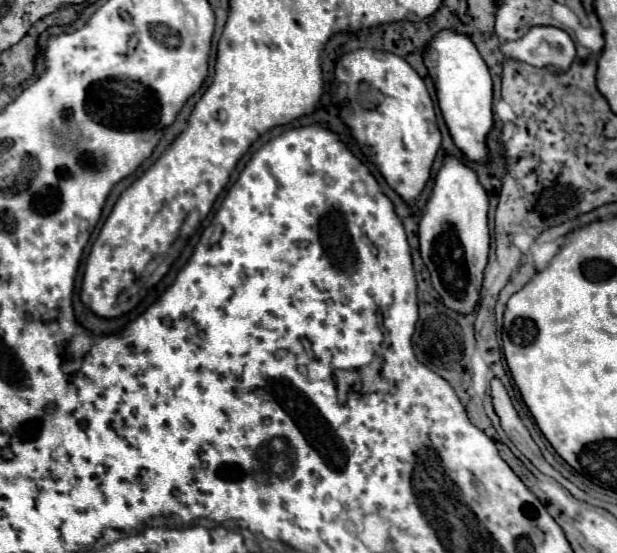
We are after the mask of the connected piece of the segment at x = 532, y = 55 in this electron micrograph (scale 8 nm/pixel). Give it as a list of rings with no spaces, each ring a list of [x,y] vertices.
[[[536,26],[524,38],[510,40],[500,46],[504,58],[520,60],[538,68],[556,66],[566,70],[576,58],[572,38],[554,26]]]

